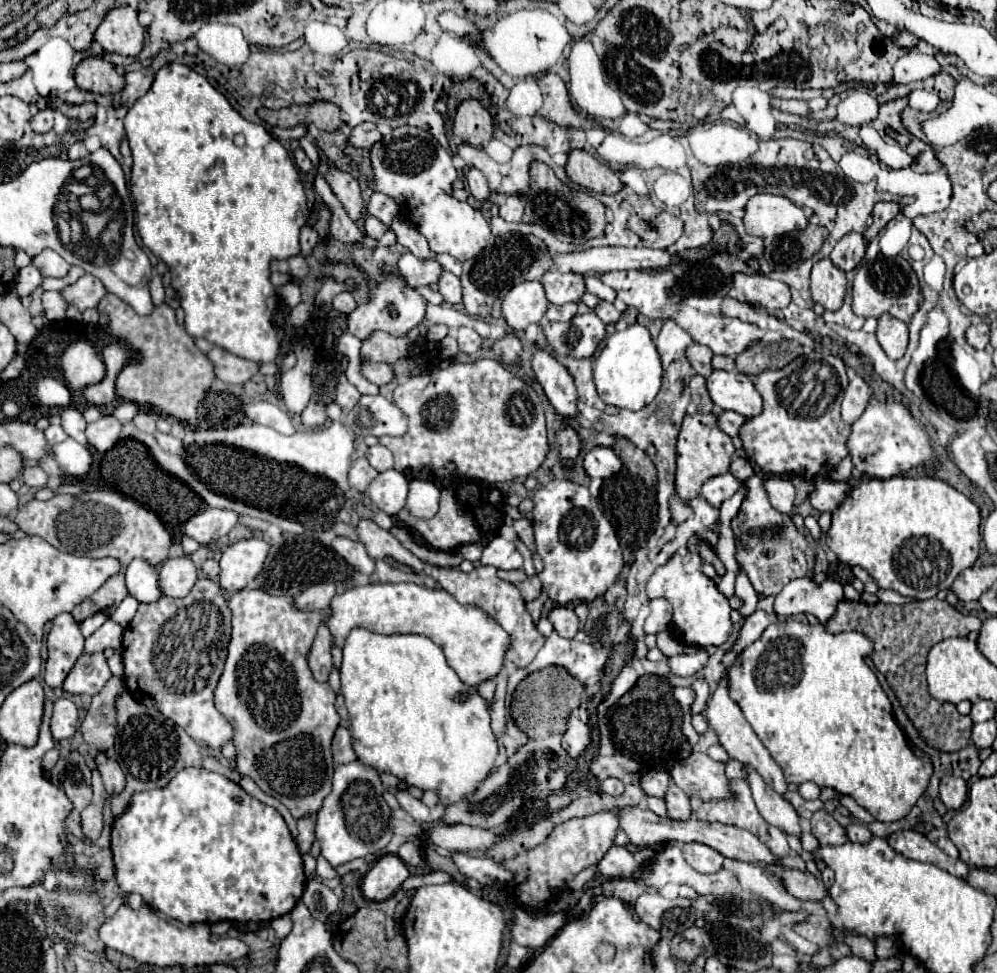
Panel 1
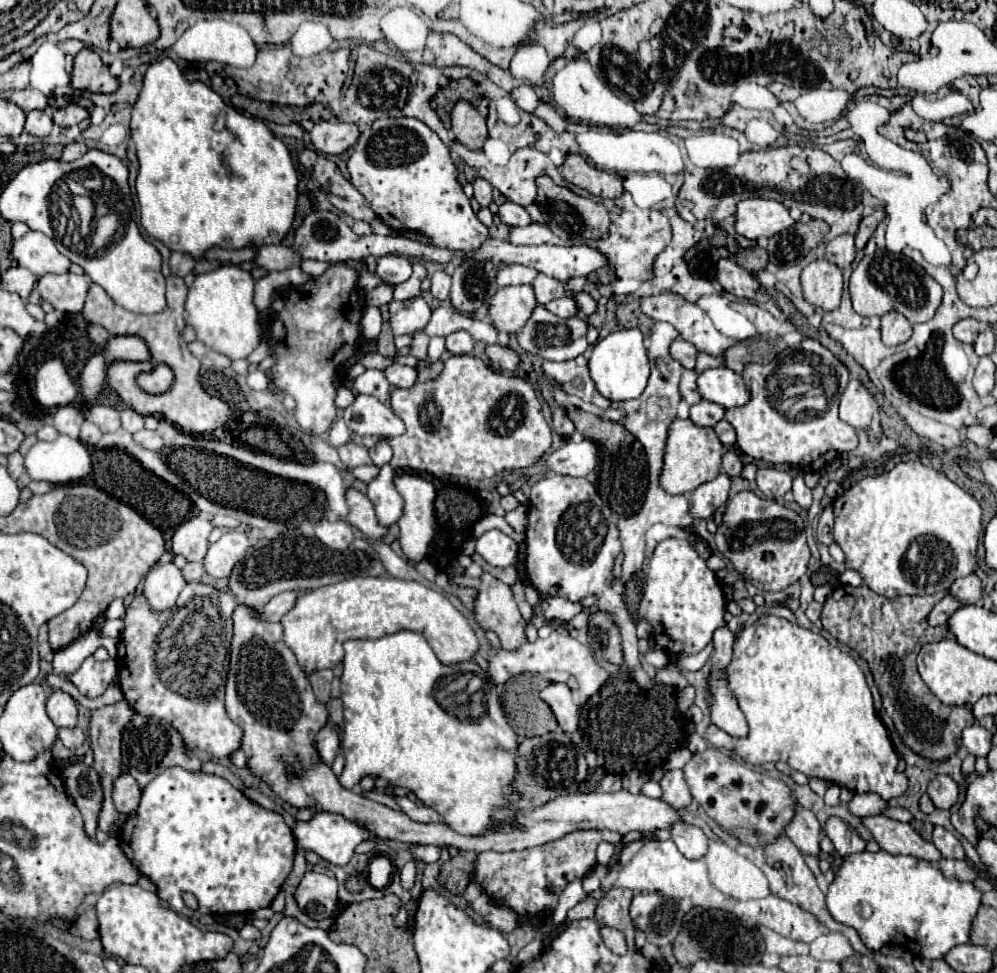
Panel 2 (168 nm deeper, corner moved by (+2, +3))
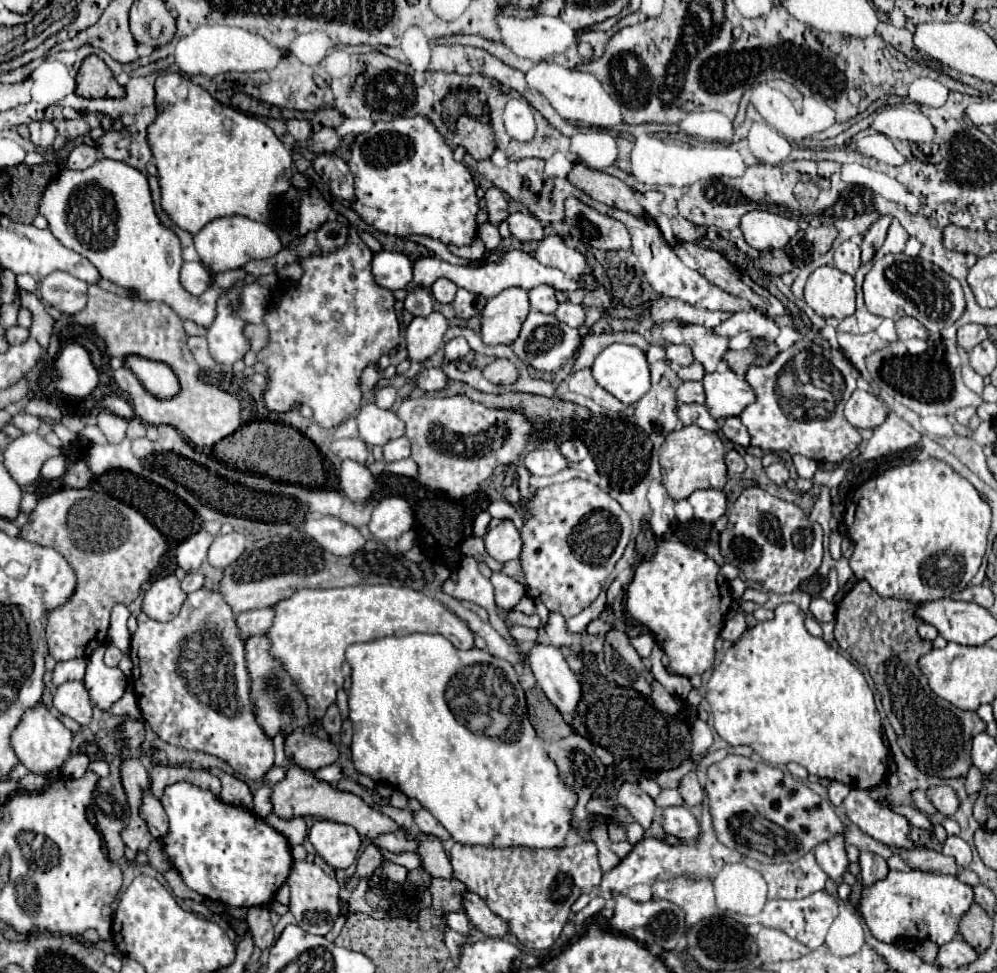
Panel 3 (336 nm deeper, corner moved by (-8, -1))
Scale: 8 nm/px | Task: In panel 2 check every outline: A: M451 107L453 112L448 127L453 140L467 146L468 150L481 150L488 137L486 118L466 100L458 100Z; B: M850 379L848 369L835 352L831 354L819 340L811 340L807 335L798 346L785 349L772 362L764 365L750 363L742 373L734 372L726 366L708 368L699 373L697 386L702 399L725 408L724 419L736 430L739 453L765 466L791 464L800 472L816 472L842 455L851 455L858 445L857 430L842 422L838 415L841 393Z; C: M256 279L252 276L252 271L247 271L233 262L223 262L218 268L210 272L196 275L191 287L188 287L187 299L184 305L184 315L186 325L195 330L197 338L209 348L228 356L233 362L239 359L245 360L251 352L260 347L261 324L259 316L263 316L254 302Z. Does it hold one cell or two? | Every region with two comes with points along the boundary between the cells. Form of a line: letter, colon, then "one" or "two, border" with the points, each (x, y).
A: one
B: two, border (742, 373), (742, 379), (748, 390), (749, 398), (743, 405), (725, 410)
C: one

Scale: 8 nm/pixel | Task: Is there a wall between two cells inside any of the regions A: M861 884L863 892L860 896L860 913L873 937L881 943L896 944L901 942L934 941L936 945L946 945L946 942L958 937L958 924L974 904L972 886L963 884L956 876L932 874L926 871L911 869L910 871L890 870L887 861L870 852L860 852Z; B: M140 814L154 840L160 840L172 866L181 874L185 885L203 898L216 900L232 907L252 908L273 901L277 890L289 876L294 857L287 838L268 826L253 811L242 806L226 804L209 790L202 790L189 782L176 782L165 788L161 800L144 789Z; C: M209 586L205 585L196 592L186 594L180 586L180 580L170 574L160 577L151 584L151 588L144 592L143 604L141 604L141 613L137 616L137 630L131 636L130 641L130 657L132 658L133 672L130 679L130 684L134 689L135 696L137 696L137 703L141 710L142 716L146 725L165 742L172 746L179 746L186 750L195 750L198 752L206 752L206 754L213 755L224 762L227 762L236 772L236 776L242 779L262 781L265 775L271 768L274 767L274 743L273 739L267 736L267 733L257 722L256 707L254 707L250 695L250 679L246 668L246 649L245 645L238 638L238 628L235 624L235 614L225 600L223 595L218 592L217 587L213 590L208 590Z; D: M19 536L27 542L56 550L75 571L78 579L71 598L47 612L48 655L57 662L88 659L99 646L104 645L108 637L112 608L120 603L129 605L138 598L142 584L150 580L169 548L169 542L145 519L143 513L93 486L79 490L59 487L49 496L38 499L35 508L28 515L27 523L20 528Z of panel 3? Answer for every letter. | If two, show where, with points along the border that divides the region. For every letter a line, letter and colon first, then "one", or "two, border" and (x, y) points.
A: two, border (890, 870), (883, 878), (864, 887)
B: two, border (160, 800), (167, 816), (167, 832), (160, 840)
C: two, border (187, 594), (179, 611), (169, 621), (158, 621), (145, 613), (141, 613)
D: one

